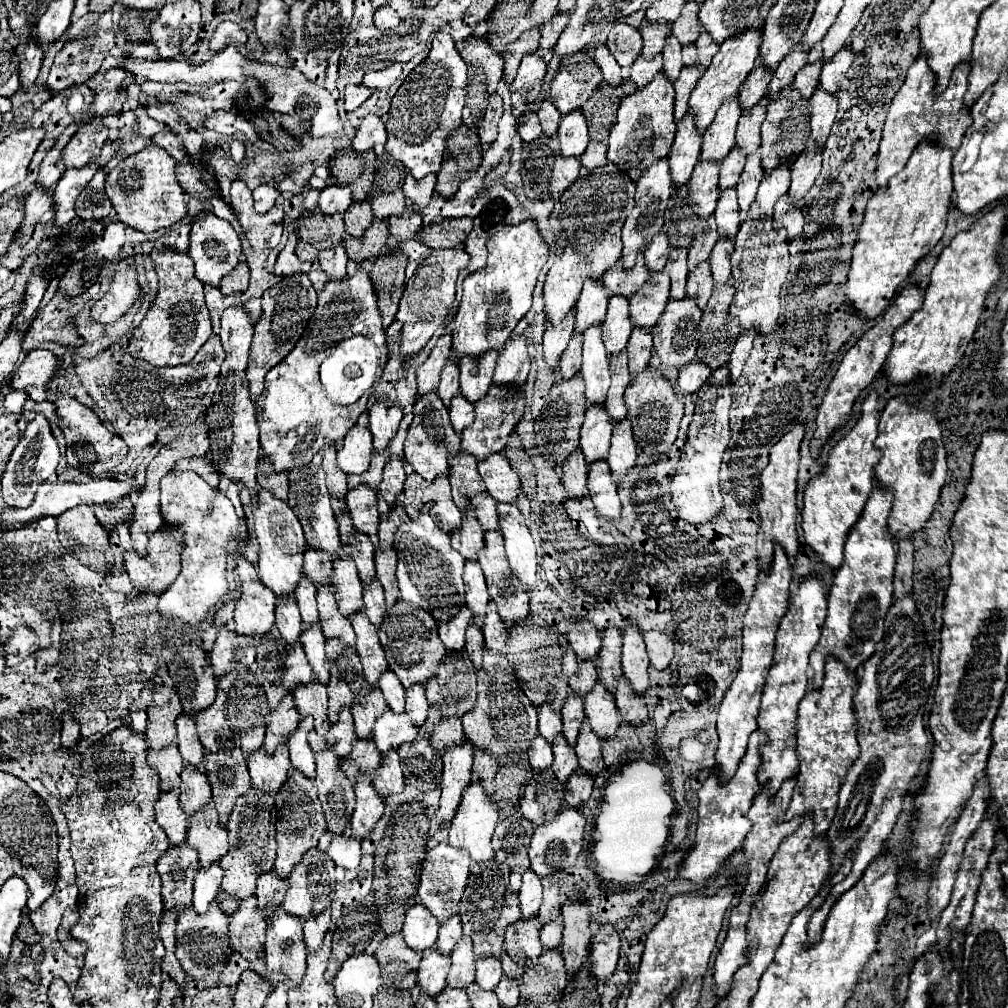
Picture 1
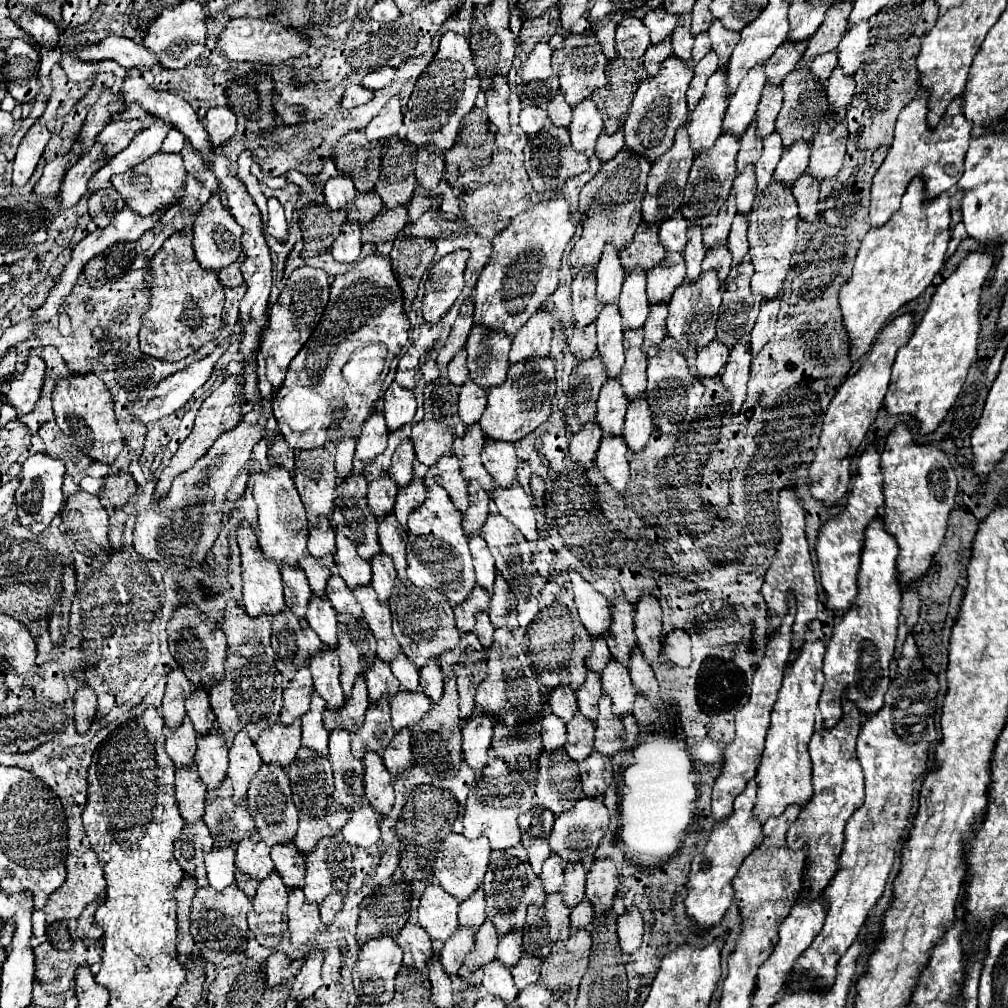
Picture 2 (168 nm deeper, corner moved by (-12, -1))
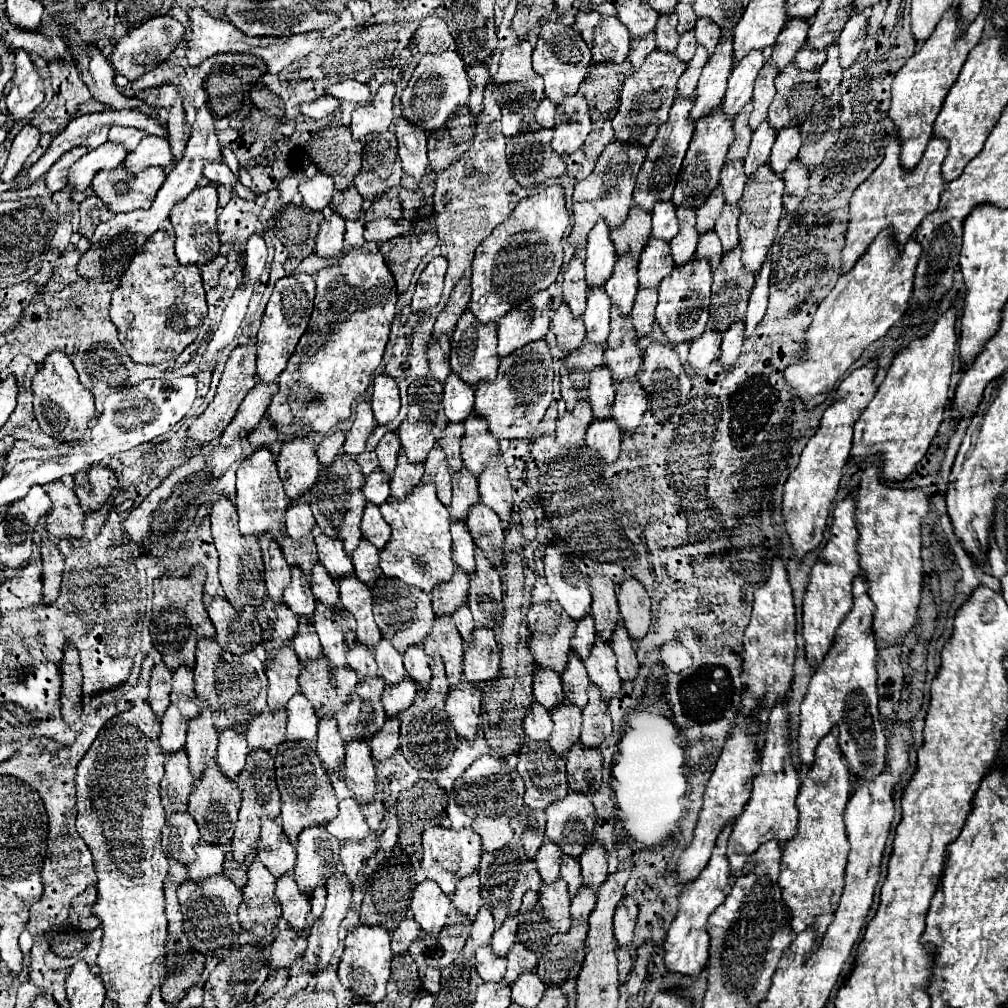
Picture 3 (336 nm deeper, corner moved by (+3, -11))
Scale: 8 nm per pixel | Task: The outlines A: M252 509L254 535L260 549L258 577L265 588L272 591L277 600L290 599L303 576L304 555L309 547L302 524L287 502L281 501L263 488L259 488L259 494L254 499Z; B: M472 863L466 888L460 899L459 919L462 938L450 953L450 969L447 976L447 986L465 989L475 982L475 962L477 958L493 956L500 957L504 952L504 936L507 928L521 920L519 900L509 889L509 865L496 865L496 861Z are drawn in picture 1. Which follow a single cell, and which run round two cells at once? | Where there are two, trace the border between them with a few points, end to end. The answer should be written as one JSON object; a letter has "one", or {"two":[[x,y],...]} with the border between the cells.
{"A":"one","B":{"two":[[463,936],[472,944],[472,954],[476,958]]}}

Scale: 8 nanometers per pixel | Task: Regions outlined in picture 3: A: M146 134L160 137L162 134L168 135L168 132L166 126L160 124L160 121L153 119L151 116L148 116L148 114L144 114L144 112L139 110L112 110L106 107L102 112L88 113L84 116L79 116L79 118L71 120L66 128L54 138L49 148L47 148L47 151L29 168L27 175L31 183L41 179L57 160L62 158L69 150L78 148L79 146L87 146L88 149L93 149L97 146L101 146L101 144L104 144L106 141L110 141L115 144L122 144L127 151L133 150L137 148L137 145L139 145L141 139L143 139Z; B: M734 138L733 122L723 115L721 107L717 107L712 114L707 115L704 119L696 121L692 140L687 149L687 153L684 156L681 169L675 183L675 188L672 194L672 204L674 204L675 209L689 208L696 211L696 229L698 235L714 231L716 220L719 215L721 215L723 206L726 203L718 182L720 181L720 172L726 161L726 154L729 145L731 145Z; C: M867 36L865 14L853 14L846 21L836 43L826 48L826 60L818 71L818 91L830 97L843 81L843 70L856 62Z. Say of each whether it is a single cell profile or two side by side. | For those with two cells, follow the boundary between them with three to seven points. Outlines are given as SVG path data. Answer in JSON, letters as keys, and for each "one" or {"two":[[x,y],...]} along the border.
{"A":{"two":[[146,133],[137,127],[116,124],[107,131],[108,140]]},"B":{"two":[[717,184],[704,202],[695,210]]},"C":{"two":[[836,43],[838,61],[843,69]]}}

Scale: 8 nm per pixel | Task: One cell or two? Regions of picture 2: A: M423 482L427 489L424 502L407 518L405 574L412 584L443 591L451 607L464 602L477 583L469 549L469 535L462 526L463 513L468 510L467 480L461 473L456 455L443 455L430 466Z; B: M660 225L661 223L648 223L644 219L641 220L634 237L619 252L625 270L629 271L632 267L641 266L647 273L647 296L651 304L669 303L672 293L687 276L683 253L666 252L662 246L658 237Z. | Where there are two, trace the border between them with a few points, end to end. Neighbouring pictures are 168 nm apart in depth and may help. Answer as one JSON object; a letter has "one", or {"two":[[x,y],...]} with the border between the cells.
{"A":{"two":[[426,488],[434,483],[441,485],[446,490],[451,501],[462,513]]},"B":{"two":[[666,252],[660,261],[647,273]]}}

